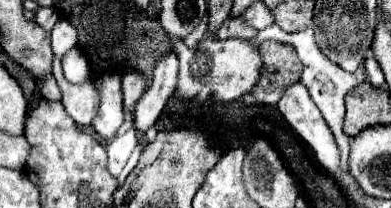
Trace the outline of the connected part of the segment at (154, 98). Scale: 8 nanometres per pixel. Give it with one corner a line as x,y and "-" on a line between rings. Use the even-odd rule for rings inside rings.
172,50
170,54
164,54
158,60
152,74
152,84
134,108
134,128
138,132
146,134
146,130
156,124
168,98
176,90
176,78
178,78
178,54

